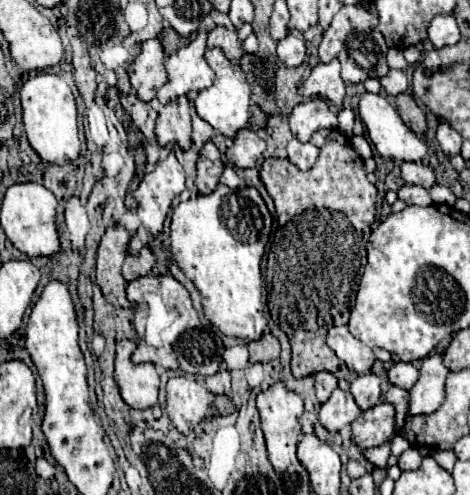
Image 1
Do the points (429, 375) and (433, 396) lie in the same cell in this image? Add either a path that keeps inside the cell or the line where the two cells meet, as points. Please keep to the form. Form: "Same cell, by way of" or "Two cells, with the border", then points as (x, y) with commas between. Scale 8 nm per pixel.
Same cell, by way of (433, 386)

